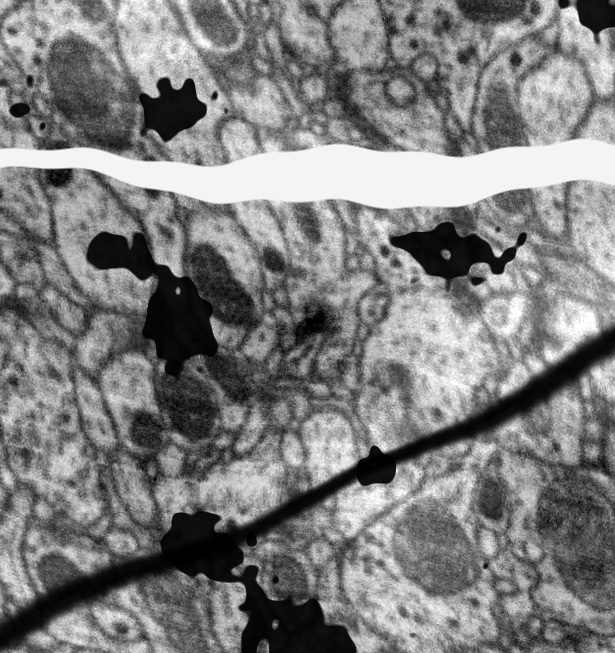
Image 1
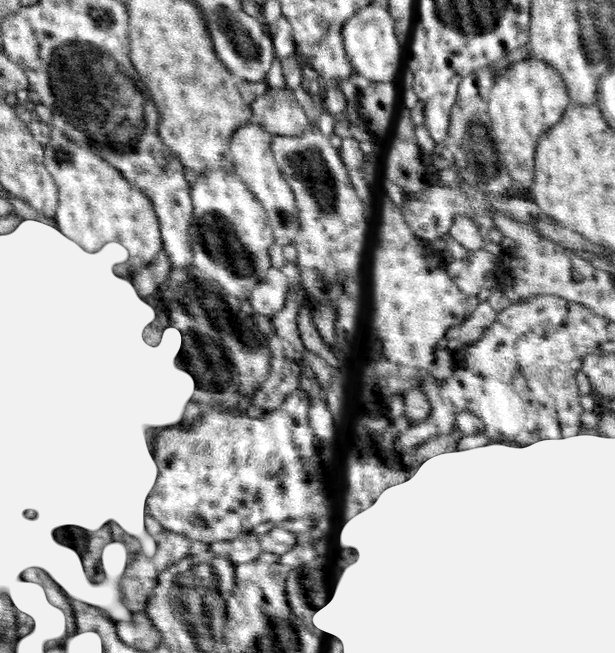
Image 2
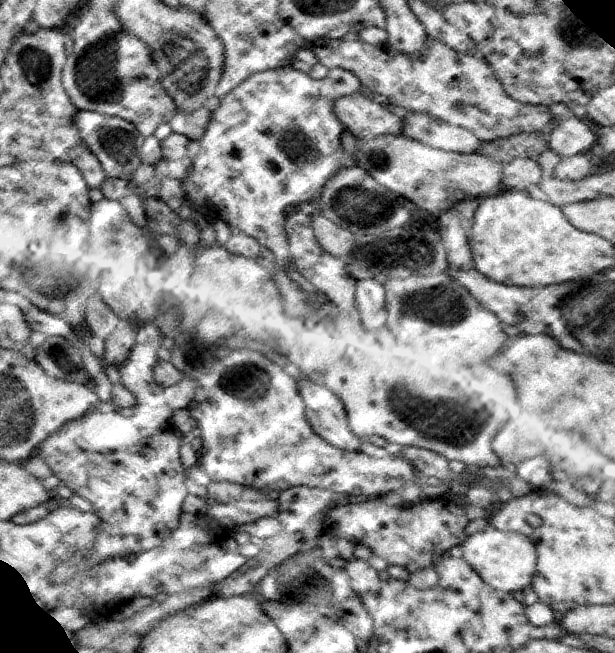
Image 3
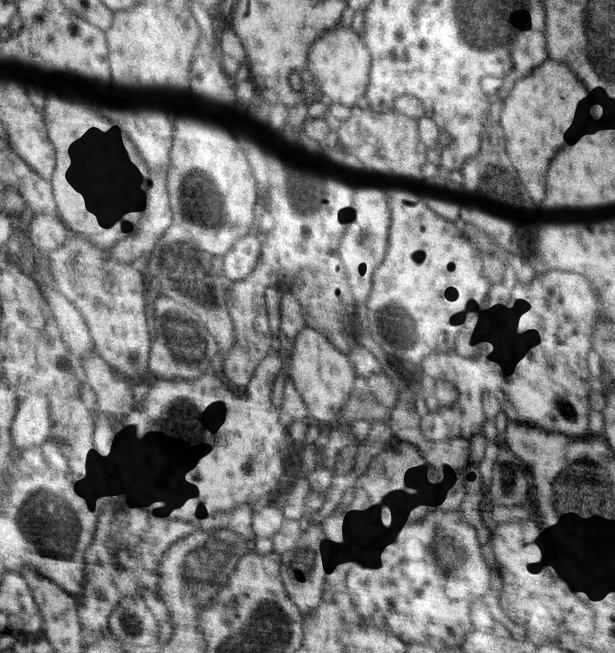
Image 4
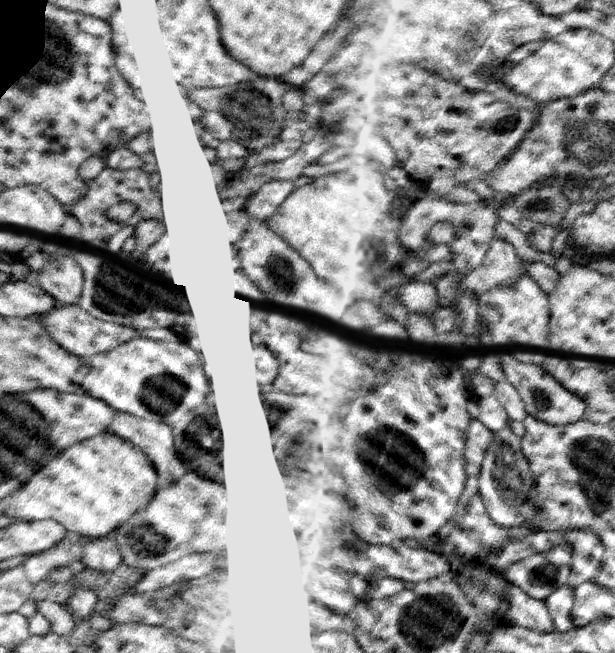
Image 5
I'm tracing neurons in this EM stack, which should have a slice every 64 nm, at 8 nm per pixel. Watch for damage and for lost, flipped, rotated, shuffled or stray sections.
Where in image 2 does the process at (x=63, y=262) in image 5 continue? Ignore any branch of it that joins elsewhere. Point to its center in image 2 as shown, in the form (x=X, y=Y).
(x=278, y=110)

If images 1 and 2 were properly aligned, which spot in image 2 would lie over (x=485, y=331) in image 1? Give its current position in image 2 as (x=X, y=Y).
(x=451, y=285)

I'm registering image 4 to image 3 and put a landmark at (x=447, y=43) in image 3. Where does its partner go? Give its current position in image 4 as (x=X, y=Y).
(x=3, y=394)

